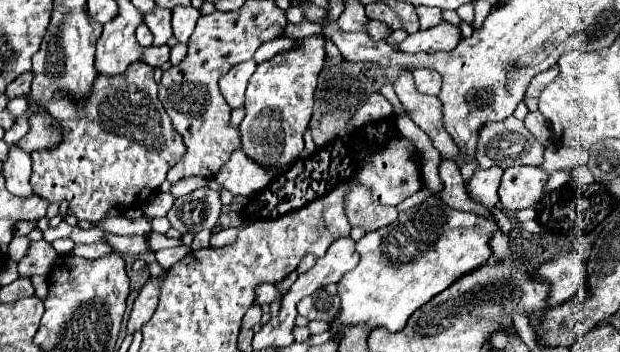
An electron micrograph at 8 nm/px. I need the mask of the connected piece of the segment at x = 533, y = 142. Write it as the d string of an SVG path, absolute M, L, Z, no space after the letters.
M507 117L505 121L489 121L481 127L477 135L477 153L475 159L481 169L489 169L493 165L507 169L509 165L541 165L543 163L543 145L525 129L523 121L515 117Z

